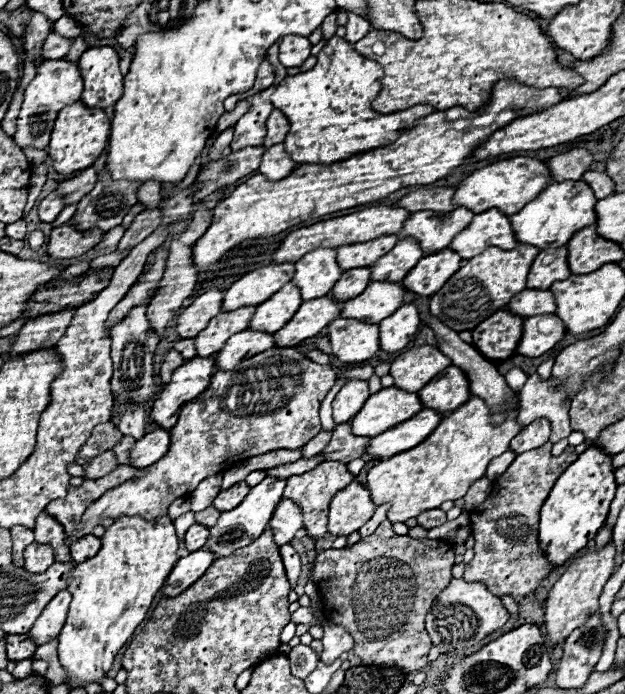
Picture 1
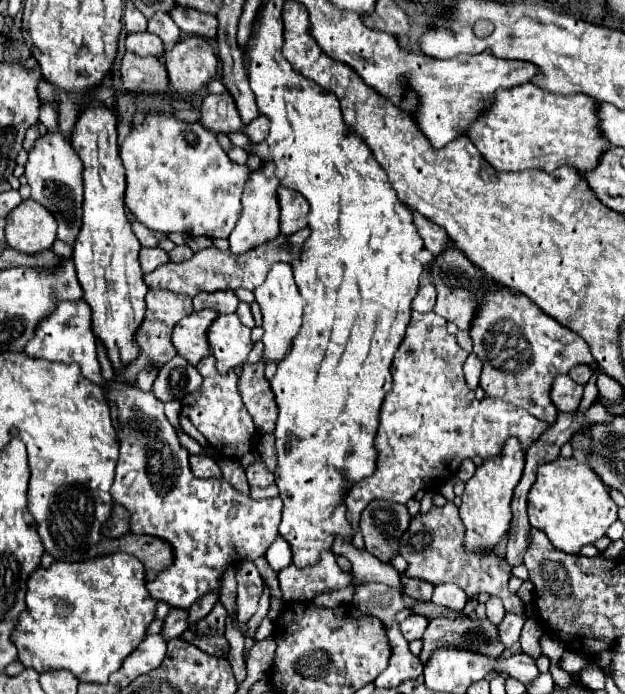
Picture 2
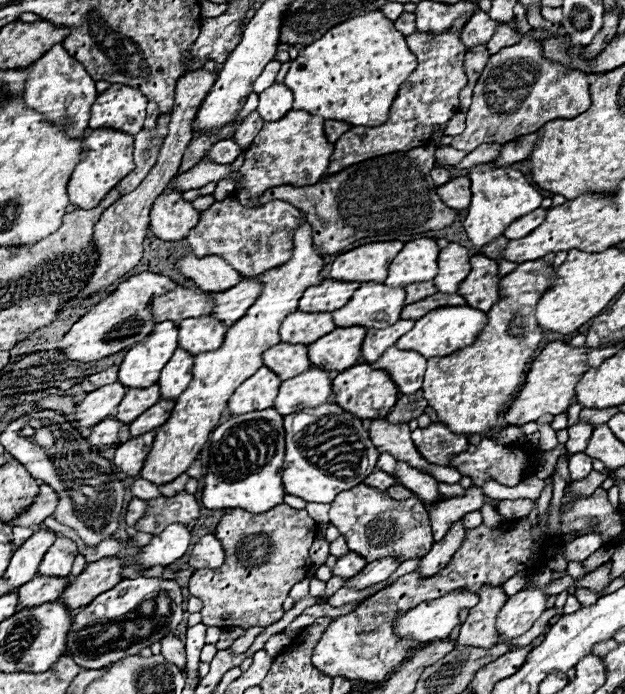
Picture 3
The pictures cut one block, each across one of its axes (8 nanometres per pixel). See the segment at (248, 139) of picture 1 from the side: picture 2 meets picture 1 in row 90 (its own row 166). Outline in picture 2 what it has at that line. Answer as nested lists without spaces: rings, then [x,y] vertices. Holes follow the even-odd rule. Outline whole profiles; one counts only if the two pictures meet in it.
[[[264,162],[258,170],[250,172],[244,194],[242,194],[242,208],[244,208],[242,218],[228,238],[232,252],[236,252],[236,254],[246,252],[246,250],[254,248],[256,244],[264,244],[264,240],[272,240],[274,236],[280,234],[280,228],[278,228],[280,206],[276,204],[276,188],[278,186],[280,186],[280,180],[276,180],[272,162]]]

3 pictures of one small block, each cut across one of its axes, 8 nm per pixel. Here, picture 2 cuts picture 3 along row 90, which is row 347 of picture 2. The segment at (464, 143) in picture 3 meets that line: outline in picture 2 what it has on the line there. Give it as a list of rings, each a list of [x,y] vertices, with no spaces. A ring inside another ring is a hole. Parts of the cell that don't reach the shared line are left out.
[[[504,286],[484,294],[484,300],[478,304],[472,318],[470,338],[474,342],[476,356],[484,362],[480,378],[484,396],[504,398],[516,406],[526,408],[534,418],[548,424],[554,424],[558,416],[556,406],[550,400],[554,378],[558,374],[566,374],[572,366],[578,364],[590,366],[592,372],[598,368],[584,338],[556,324],[548,314],[544,314],[544,310],[528,300],[528,296],[512,292]]]

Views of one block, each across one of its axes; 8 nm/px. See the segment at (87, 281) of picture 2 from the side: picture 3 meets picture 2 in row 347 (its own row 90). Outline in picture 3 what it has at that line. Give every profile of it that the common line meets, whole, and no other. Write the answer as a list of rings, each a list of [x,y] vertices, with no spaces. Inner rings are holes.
[[[110,86],[100,92],[90,112],[90,128],[114,128],[138,134],[146,118],[146,98],[130,86]]]

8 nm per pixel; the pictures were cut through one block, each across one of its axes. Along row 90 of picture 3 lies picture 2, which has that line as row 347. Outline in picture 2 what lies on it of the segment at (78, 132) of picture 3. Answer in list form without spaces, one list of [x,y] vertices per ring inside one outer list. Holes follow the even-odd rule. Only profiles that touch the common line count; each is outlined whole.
[[[84,300],[76,302],[66,302],[66,304],[56,304],[54,312],[50,312],[46,318],[40,320],[40,324],[34,330],[34,338],[26,344],[24,352],[34,358],[46,358],[52,362],[64,362],[72,364],[76,362],[84,376],[98,386],[102,386],[102,376],[100,376],[100,364],[96,358],[96,338],[90,328],[90,308]]]

